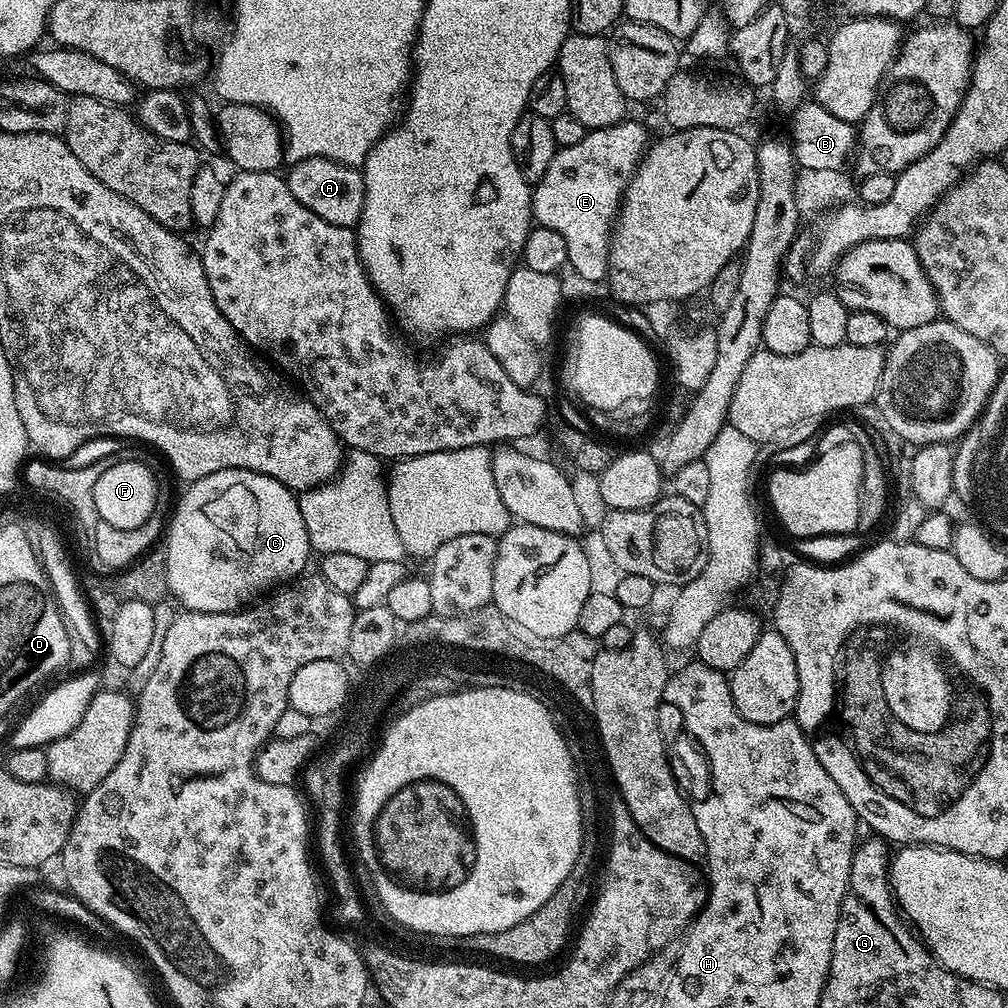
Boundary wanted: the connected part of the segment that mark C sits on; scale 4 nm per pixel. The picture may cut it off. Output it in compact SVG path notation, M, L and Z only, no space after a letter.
M231 468L230 470L218 470L201 480L191 481L185 488L188 489L185 490L184 497L181 500L179 497L175 501L174 511L167 521L166 540L168 536L168 549L164 548L162 552L166 566L168 590L173 597L176 595L176 600L180 603L179 607L181 609L190 612L239 612L241 608L251 605L257 598L263 597L269 590L275 589L281 582L295 581L307 569L304 567L308 564L308 556L313 555L313 550L312 543L308 541L308 535L306 534L306 522L302 522L300 501L297 493L293 492L291 488L282 486L282 482L278 482L266 474Z

